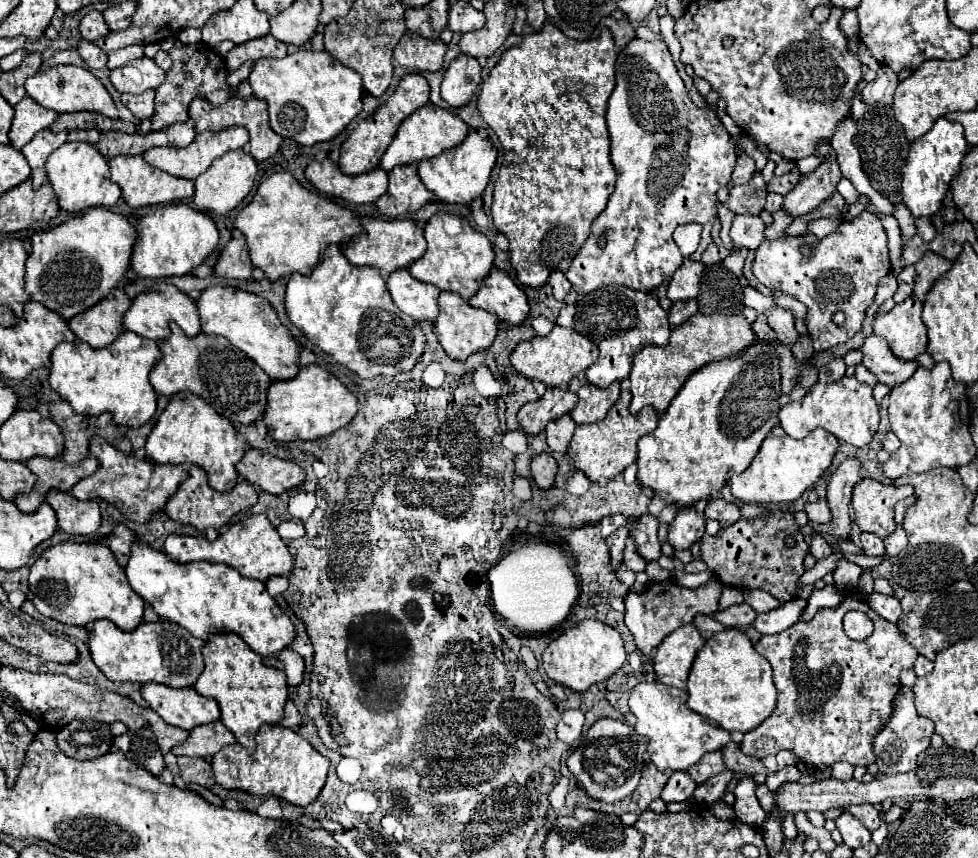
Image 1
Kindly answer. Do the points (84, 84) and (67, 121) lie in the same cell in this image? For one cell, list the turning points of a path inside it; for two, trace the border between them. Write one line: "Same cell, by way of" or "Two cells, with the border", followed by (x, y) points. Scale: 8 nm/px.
Two cells, with the border (59, 115), (63, 113), (88, 111), (103, 114), (105, 117), (108, 118), (119, 118)

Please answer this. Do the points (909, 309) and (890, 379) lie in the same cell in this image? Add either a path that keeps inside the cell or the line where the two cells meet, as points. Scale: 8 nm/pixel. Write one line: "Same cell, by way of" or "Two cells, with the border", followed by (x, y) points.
Two cells, with the border (874, 333), (876, 334), (876, 336), (883, 338), (888, 343), (891, 353), (897, 359), (900, 359), (904, 362), (916, 361)

